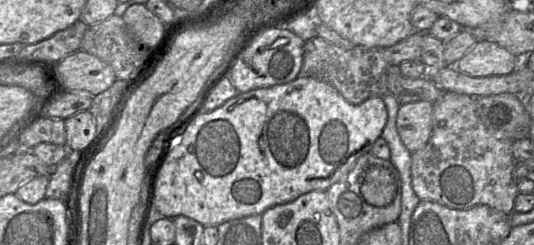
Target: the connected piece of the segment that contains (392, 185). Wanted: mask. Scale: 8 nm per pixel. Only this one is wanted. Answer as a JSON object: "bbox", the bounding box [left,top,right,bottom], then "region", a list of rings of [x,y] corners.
{"bbox":[360,165,396,207],"region":[[[378,165],[370,166],[360,186],[366,202],[375,207],[389,205],[396,195],[396,181],[393,174]]]}

